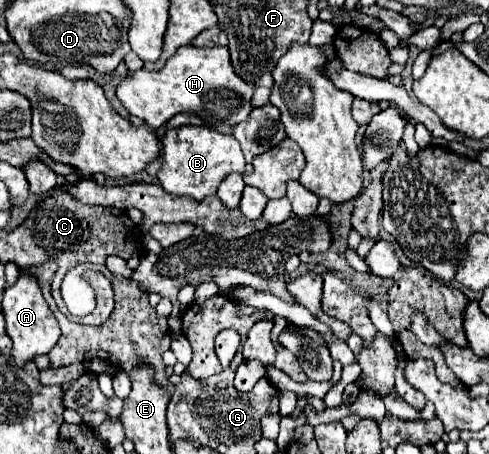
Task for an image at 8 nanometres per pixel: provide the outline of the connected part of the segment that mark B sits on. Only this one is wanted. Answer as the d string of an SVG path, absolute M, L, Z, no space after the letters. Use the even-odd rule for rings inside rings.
M180 126L174 130L166 130L162 138L162 168L158 170L158 182L162 188L174 196L190 196L194 200L204 200L206 196L214 196L220 182L232 172L244 172L244 156L238 146L238 140L230 134L222 134L214 128L206 126Z

